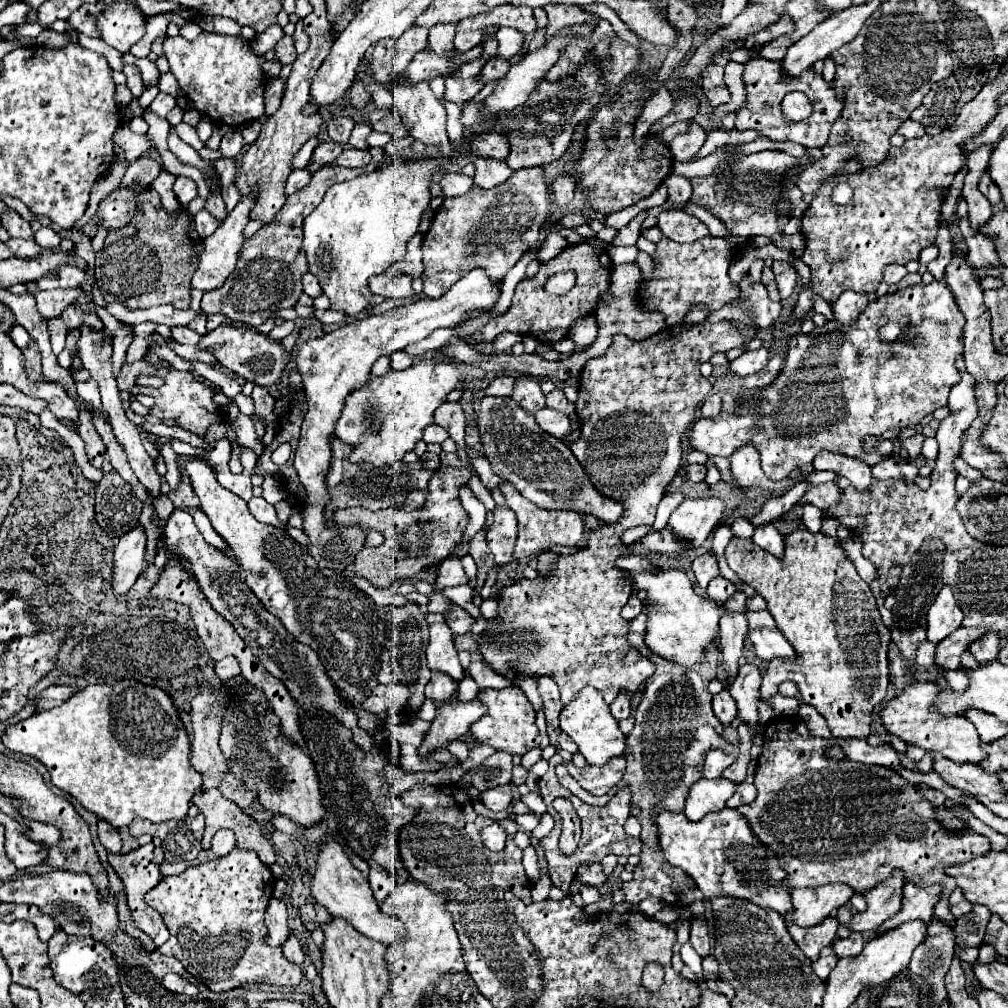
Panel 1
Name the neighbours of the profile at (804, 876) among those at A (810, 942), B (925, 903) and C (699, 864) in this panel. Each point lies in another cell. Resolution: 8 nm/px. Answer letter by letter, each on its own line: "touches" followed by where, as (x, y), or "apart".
A: apart
B: touches (927, 887)
C: touches (765, 846)

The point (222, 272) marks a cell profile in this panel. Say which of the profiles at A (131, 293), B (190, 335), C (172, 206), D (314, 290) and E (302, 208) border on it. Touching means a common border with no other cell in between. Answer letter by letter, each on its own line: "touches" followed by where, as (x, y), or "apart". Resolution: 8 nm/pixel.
A: touches (198, 263)
B: apart
C: apart
D: apart
E: touches (231, 273)

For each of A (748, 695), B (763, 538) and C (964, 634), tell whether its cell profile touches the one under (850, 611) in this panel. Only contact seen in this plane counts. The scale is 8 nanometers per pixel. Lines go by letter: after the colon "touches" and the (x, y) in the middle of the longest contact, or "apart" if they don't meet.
A: touches (759, 689)
B: touches (768, 551)
C: apart

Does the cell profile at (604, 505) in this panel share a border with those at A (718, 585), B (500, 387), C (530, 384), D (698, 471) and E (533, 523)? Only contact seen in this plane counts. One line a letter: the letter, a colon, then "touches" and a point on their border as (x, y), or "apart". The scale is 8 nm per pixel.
A: apart
B: touches (497, 395)
C: touches (521, 407)
D: apart
E: touches (539, 505)

